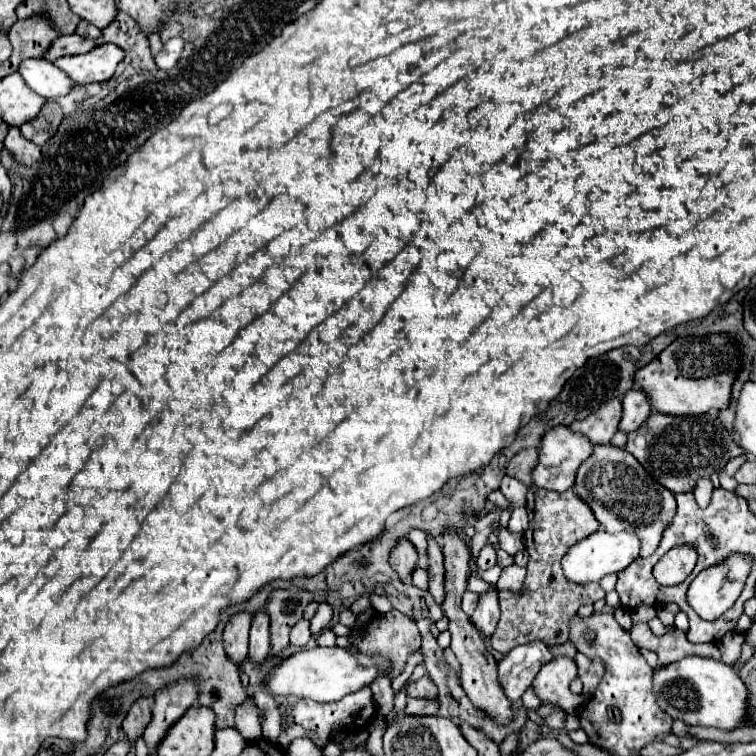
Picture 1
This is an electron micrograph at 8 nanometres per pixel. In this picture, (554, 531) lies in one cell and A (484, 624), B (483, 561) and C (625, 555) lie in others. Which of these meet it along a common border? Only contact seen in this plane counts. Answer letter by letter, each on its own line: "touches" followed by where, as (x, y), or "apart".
A: touches (497, 624)
B: apart
C: touches (565, 555)

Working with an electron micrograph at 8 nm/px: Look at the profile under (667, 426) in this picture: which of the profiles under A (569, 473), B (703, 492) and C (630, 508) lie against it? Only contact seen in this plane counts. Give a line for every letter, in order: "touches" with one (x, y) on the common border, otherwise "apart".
A: apart
B: touches (697, 480)
C: touches (648, 472)

